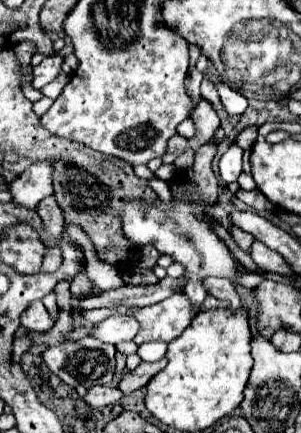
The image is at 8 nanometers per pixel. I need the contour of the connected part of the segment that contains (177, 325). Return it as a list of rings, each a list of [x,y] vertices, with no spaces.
[[[174,294],[148,308],[138,308],[136,312],[130,312],[126,308],[118,308],[118,312],[132,314],[140,322],[140,332],[136,334],[134,342],[144,344],[150,340],[170,342],[180,336],[196,314],[196,308],[188,304],[186,294]]]

